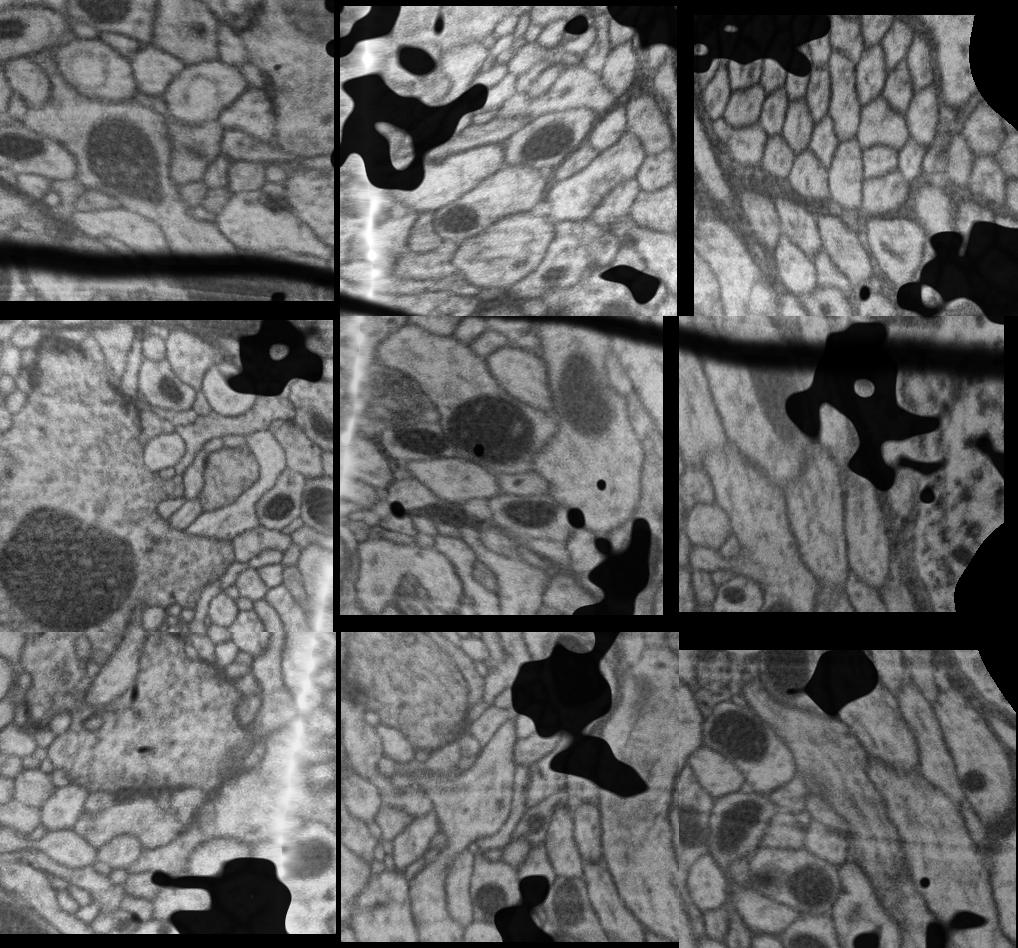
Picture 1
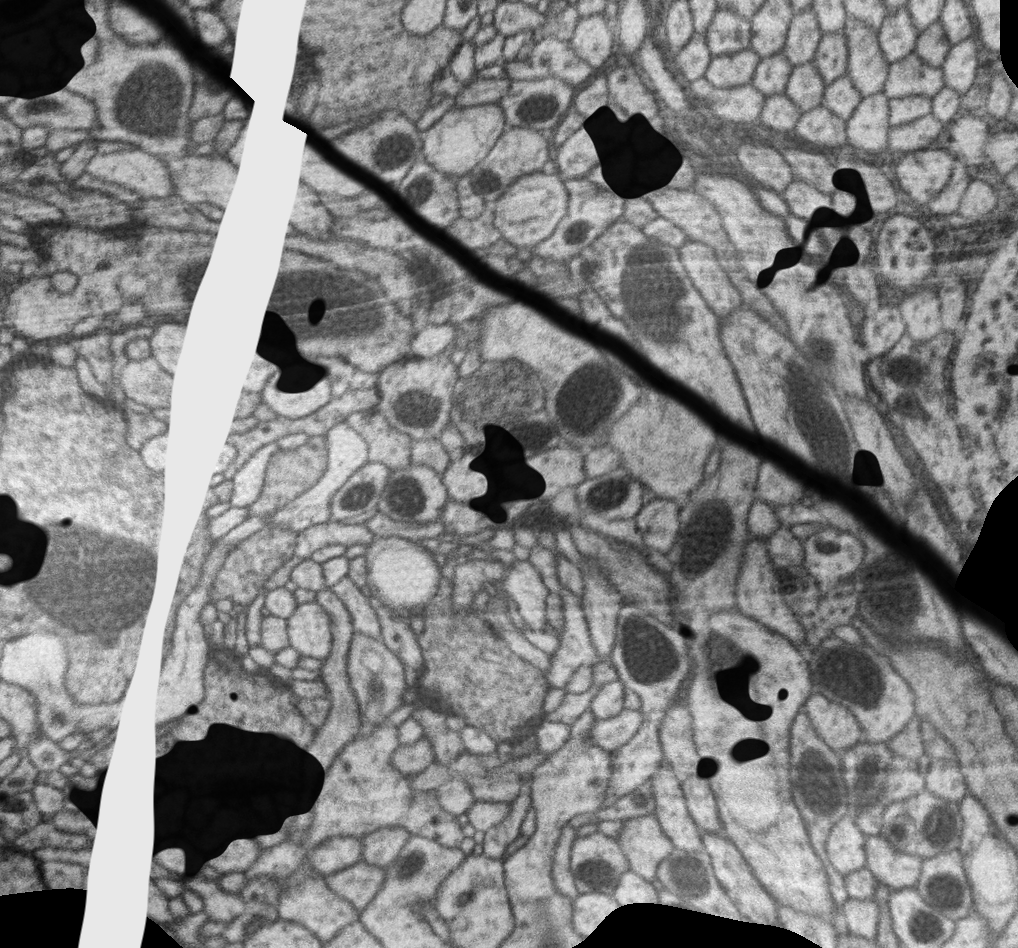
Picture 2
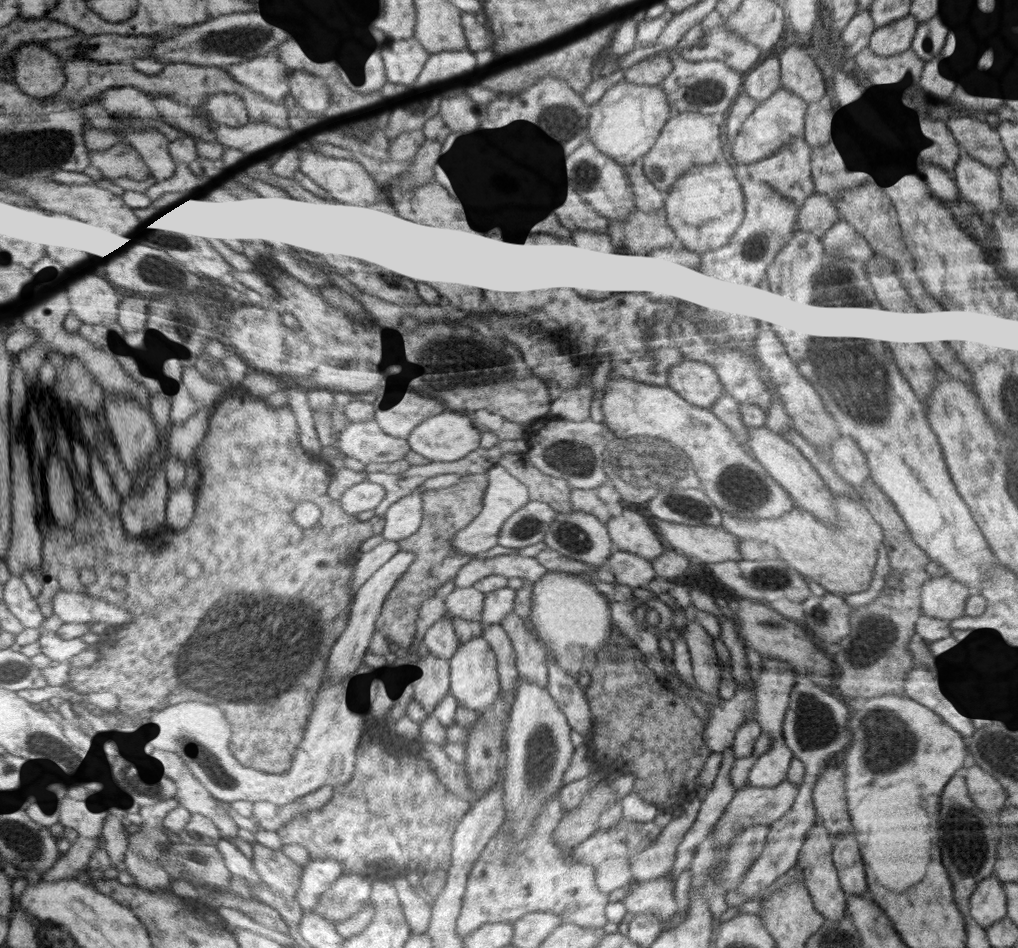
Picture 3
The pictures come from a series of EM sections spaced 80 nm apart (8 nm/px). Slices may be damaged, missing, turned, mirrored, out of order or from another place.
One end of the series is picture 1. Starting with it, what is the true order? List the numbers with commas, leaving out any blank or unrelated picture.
1, 2, 3

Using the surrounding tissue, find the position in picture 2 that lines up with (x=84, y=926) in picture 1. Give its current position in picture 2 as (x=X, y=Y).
(x=204, y=929)

